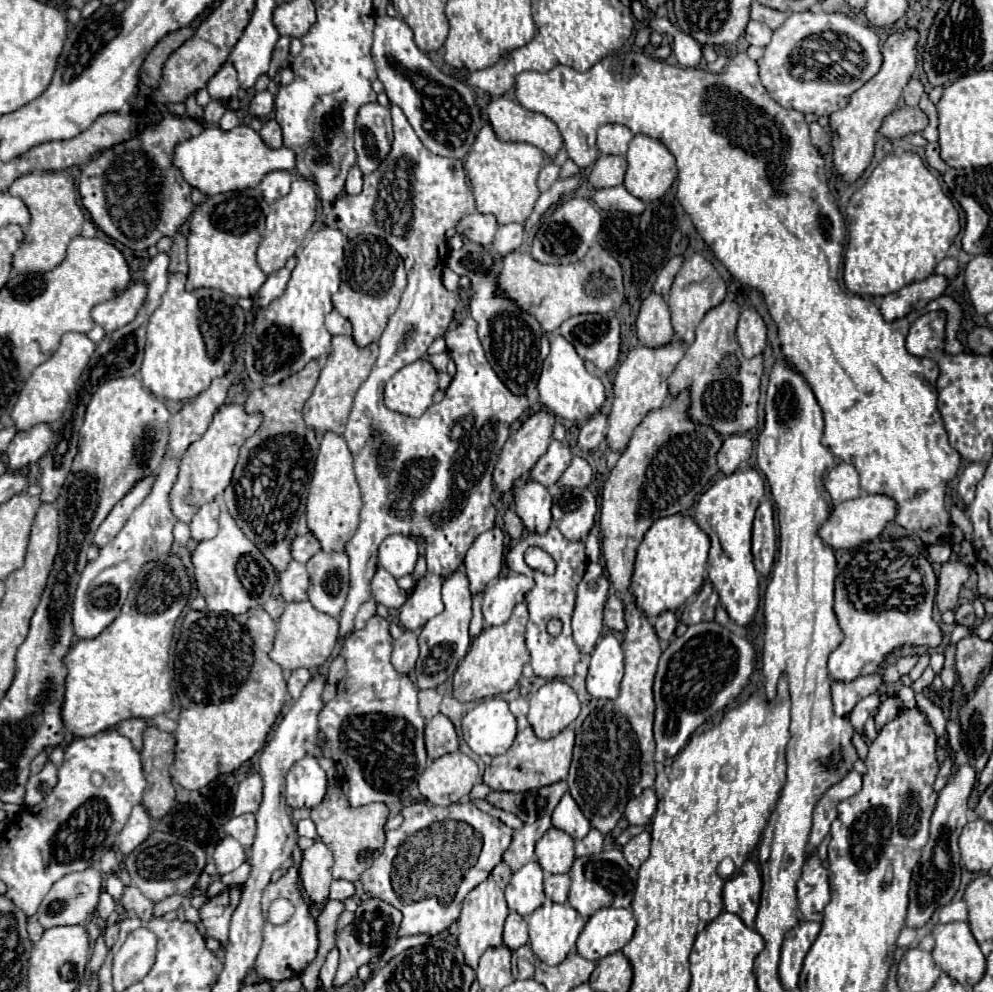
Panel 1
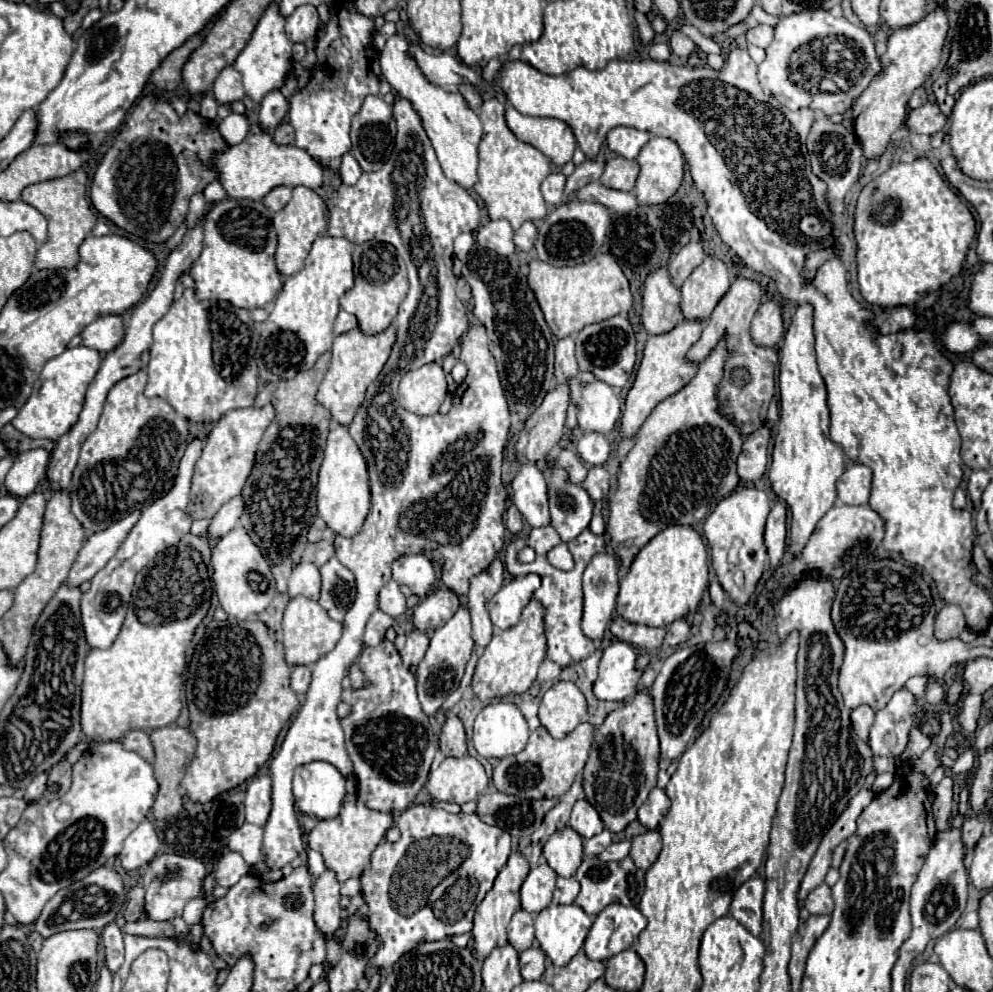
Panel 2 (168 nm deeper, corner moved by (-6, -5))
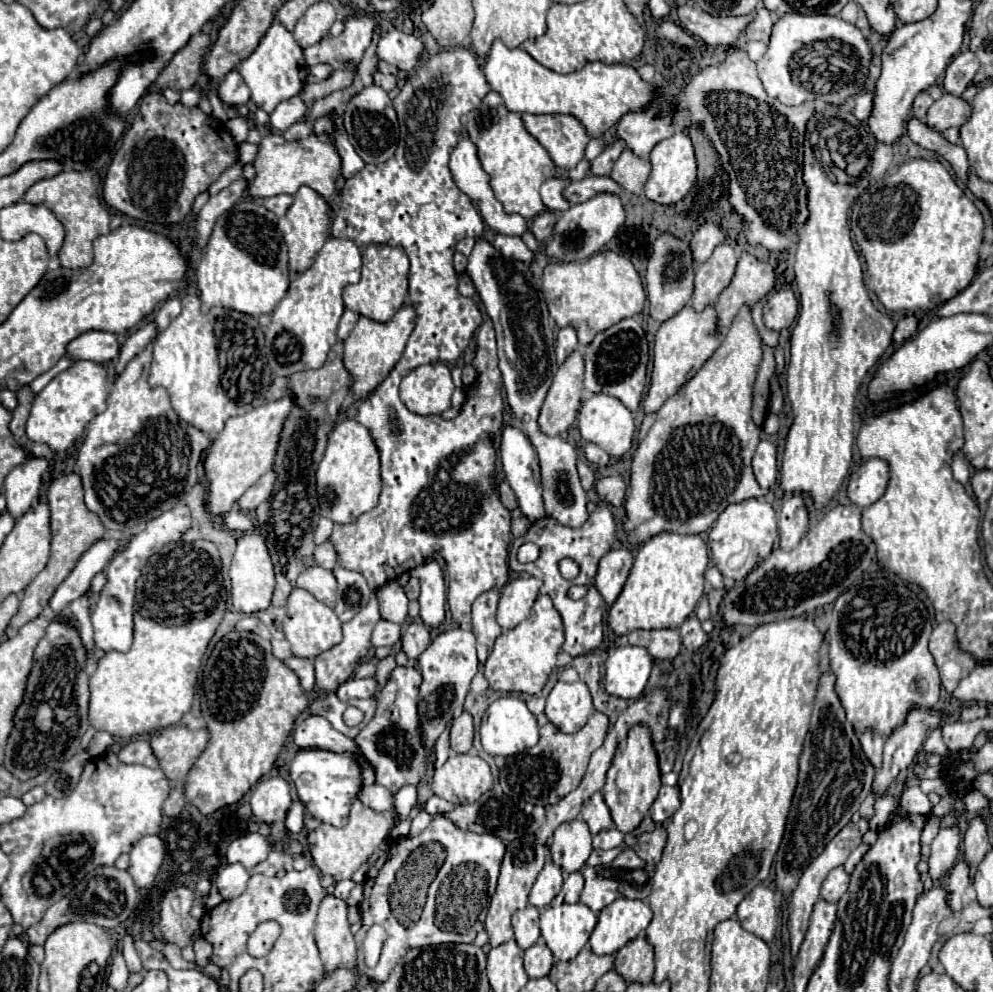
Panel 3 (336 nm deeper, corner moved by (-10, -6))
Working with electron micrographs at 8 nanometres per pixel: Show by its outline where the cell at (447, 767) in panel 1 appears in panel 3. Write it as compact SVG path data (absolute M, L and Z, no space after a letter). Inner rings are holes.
M451 754L431 780L431 790L453 804L477 802L491 786L489 764L475 754Z

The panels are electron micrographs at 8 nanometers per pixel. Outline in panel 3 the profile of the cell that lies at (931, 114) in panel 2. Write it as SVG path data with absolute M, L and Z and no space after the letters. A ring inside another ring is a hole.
M943 94L933 106L927 110L927 126L935 132L943 132L947 128L959 128L971 116L971 106L953 94Z

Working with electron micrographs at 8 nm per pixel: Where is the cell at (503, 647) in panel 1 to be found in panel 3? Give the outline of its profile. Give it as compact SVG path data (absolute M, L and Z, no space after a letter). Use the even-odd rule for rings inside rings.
M539 596L531 608L531 616L519 626L505 630L493 646L487 662L483 664L483 674L491 690L497 692L525 692L537 694L545 686L551 670L555 668L557 652L563 644L563 624L559 612L553 608L551 598Z

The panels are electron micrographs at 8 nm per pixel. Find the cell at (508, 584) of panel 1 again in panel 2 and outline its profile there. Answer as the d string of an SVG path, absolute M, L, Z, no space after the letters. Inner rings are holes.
M539 575L514 577L511 583L503 585L501 591L489 601L489 615L495 627L509 629L519 621L523 607L529 603L535 589L539 589Z

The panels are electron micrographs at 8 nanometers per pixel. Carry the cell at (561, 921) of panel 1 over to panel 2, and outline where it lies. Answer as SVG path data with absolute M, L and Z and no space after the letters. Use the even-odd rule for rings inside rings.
M575 903L549 905L535 917L535 937L553 965L567 965L583 947L593 919Z

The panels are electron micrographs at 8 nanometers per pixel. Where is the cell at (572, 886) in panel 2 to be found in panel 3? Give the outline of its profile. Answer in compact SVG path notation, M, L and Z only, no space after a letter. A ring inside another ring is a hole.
M573 872L573 874L567 874L565 876L565 882L563 882L563 888L559 892L559 896L555 898L555 904L575 904L579 902L579 894L583 890L583 876L581 872Z

